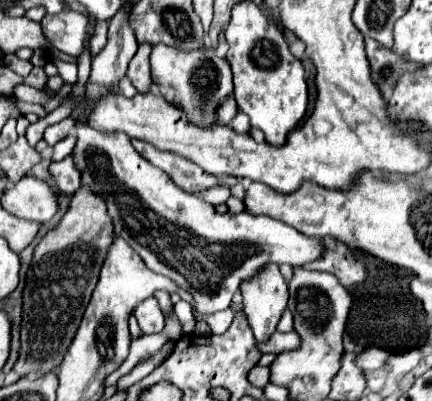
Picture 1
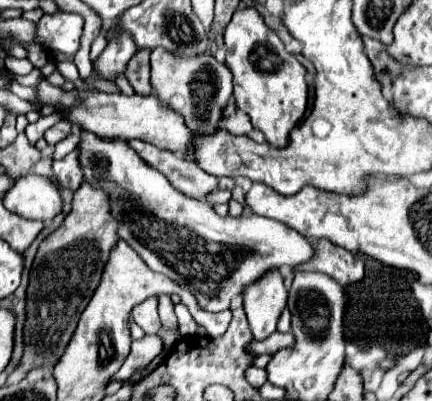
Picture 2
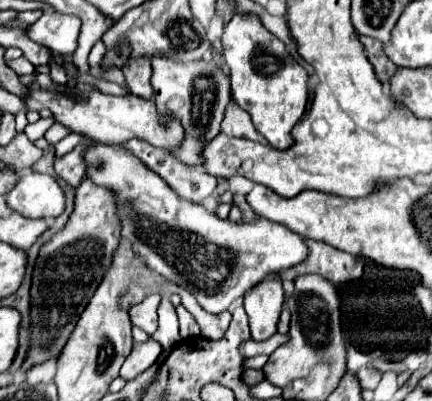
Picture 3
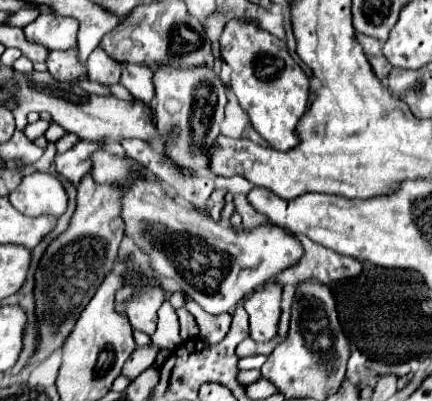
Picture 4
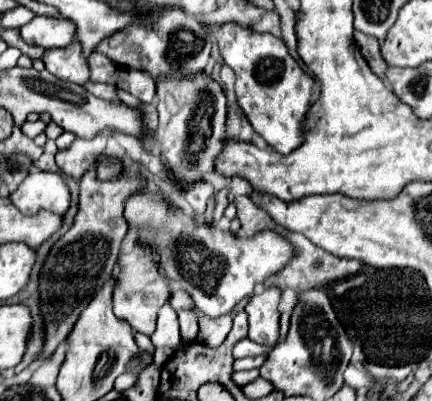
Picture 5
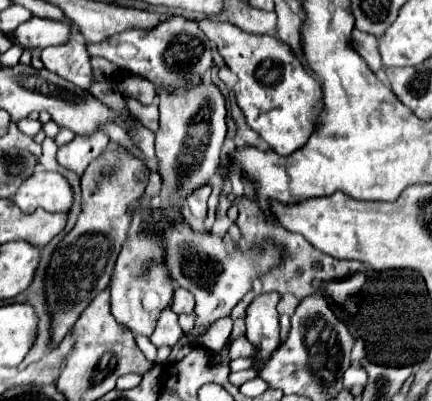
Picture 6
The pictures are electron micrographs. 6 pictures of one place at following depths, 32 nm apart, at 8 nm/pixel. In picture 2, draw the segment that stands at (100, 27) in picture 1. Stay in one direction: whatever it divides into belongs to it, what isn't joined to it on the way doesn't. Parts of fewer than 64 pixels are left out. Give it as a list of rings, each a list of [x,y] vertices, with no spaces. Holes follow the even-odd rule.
[[[102,27],[100,34],[96,38],[96,40],[94,40],[94,42],[92,43],[91,50],[90,50],[90,59],[92,62],[99,57],[99,55],[102,53],[102,51],[105,49],[107,45],[105,39],[106,32],[107,30],[104,27]]]

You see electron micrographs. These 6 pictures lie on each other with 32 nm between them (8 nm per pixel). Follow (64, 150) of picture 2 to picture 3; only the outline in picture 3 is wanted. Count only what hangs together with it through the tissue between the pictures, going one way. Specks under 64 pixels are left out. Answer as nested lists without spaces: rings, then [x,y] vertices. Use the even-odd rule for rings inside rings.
[[[70,132],[66,138],[62,138],[54,148],[56,148],[56,156],[64,156],[66,152],[70,152],[78,142],[82,142],[82,136]]]

